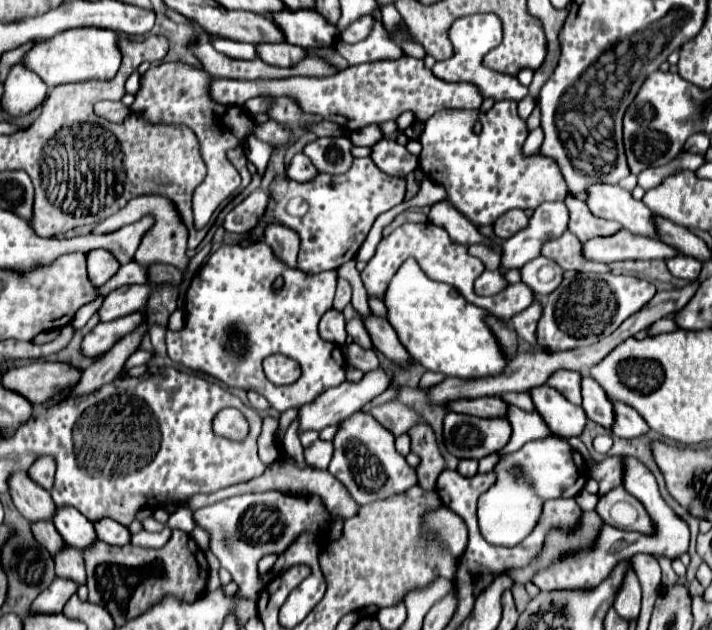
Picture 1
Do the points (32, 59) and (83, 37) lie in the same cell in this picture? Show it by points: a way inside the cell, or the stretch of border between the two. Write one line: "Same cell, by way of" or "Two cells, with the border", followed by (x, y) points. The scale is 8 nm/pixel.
Same cell, by way of (60, 59)

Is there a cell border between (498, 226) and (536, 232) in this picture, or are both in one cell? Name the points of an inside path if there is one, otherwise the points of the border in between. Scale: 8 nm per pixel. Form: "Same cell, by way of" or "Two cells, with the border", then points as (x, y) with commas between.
Two cells, with the border (499, 241), (510, 239), (511, 237), (513, 237), (513, 235), (516, 235), (518, 232), (525, 230), (528, 227), (529, 219)

